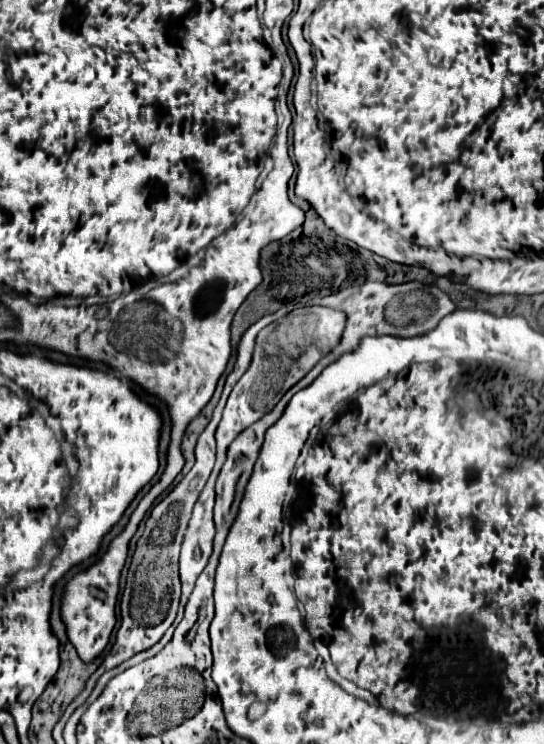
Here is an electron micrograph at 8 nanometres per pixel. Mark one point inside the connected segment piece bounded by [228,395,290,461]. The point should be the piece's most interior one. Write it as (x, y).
(249, 441)

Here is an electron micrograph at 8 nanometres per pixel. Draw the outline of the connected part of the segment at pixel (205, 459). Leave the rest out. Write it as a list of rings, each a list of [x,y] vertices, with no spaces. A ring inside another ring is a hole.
[[[224,391],[222,393],[222,401],[218,401],[218,405],[216,405],[216,409],[214,409],[214,415],[212,415],[212,421],[208,423],[208,427],[204,429],[204,433],[200,435],[200,439],[198,439],[198,445],[196,445],[196,463],[194,463],[194,467],[190,469],[190,473],[188,475],[184,475],[184,479],[166,495],[166,499],[162,499],[154,509],[152,509],[152,513],[150,513],[150,517],[148,517],[148,521],[146,521],[146,527],[144,527],[144,533],[142,533],[142,537],[138,539],[138,545],[136,545],[136,551],[134,551],[134,555],[132,555],[132,565],[130,565],[130,571],[128,571],[128,577],[126,577],[126,587],[124,587],[124,593],[122,593],[122,603],[120,603],[120,613],[122,613],[122,625],[120,625],[120,629],[118,629],[118,633],[116,633],[116,645],[112,645],[112,649],[110,649],[110,653],[104,657],[104,661],[102,661],[102,665],[96,669],[96,673],[86,681],[86,689],[84,691],[92,691],[92,687],[94,687],[94,683],[96,683],[96,679],[104,673],[104,671],[108,671],[108,669],[112,669],[112,667],[116,667],[116,665],[120,665],[120,663],[124,663],[126,659],[130,659],[132,655],[136,655],[136,653],[140,653],[140,651],[144,651],[144,649],[148,649],[148,647],[152,647],[152,645],[156,645],[160,639],[162,639],[162,635],[166,633],[166,629],[174,623],[174,619],[176,619],[176,613],[178,613],[178,605],[180,605],[180,575],[178,575],[178,559],[180,559],[180,545],[182,545],[182,539],[184,539],[184,533],[186,533],[186,527],[188,527],[188,521],[190,521],[190,515],[192,515],[192,509],[194,509],[194,503],[198,501],[198,495],[200,495],[200,491],[204,489],[204,485],[206,485],[206,481],[208,481],[208,477],[210,477],[210,471],[212,471],[212,467],[214,467],[214,457],[216,457],[216,441],[214,441],[214,433],[216,433],[216,427],[218,427],[218,423],[220,423],[220,417],[222,417],[222,409],[224,409],[224,403],[226,403],[226,399],[228,399],[228,395],[230,395],[230,391]]]

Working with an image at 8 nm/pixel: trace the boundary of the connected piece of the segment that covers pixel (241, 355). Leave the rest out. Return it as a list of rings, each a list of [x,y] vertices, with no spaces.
[[[276,313],[272,315],[266,315],[262,317],[258,323],[254,323],[244,335],[242,335],[242,341],[238,345],[238,359],[236,359],[236,365],[234,365],[234,371],[228,375],[226,379],[226,387],[228,385],[236,385],[236,381],[240,379],[240,375],[244,375],[244,369],[248,369],[250,361],[252,361],[252,351],[254,351],[254,341],[256,341],[256,335],[262,327],[266,327],[270,321],[276,319]]]

